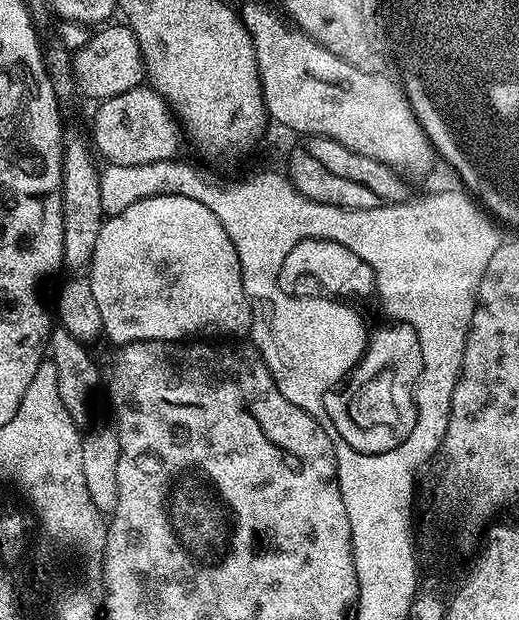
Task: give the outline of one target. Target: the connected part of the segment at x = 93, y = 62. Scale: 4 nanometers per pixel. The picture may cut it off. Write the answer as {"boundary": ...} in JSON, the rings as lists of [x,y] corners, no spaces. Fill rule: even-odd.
{"boundary":[[[108,23],[100,27],[99,33],[88,39],[84,48],[74,53],[75,78],[78,87],[94,102],[102,102],[109,98],[117,98],[119,94],[125,94],[140,87],[145,80],[145,69],[143,67],[143,55],[139,49],[137,38],[133,30],[126,23]]]}

